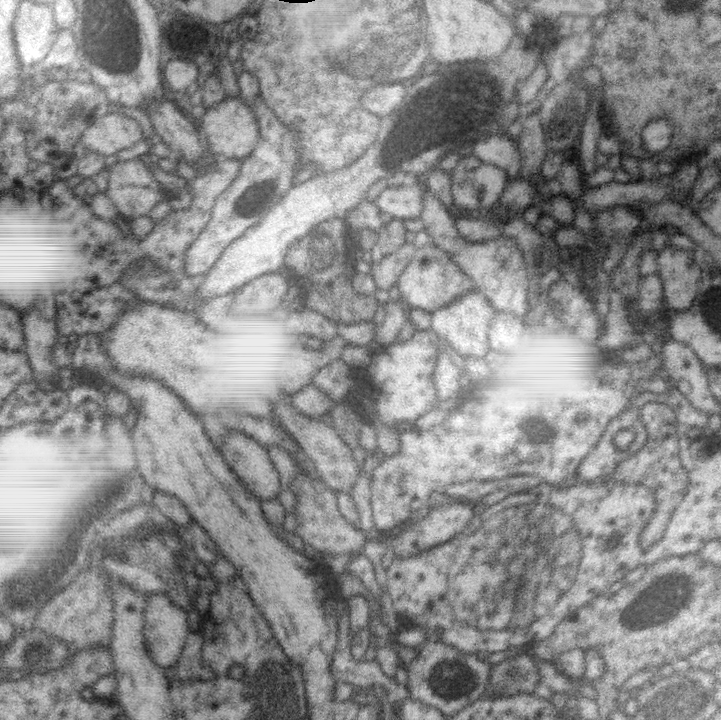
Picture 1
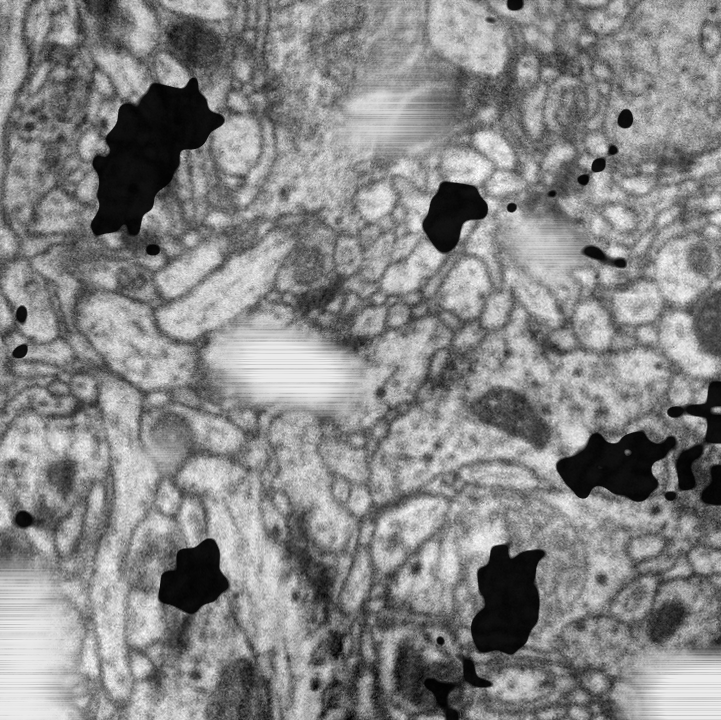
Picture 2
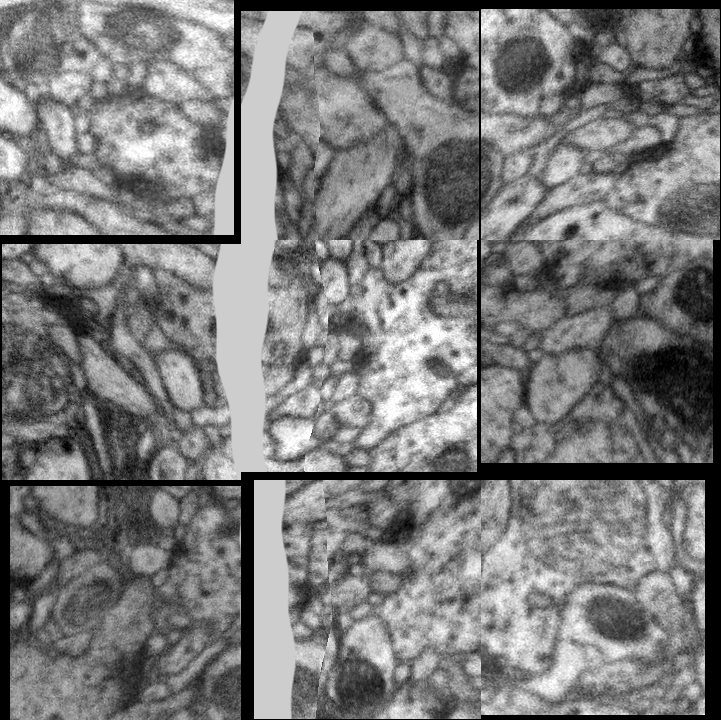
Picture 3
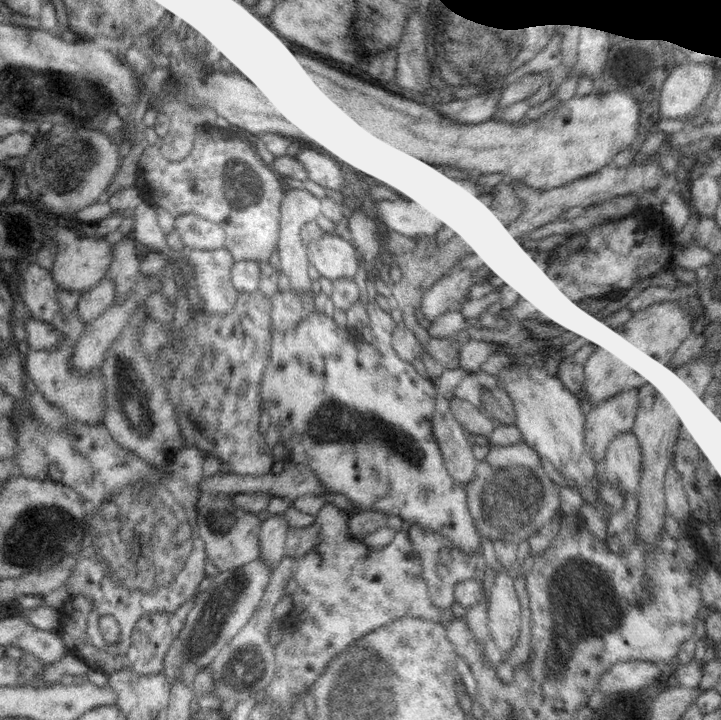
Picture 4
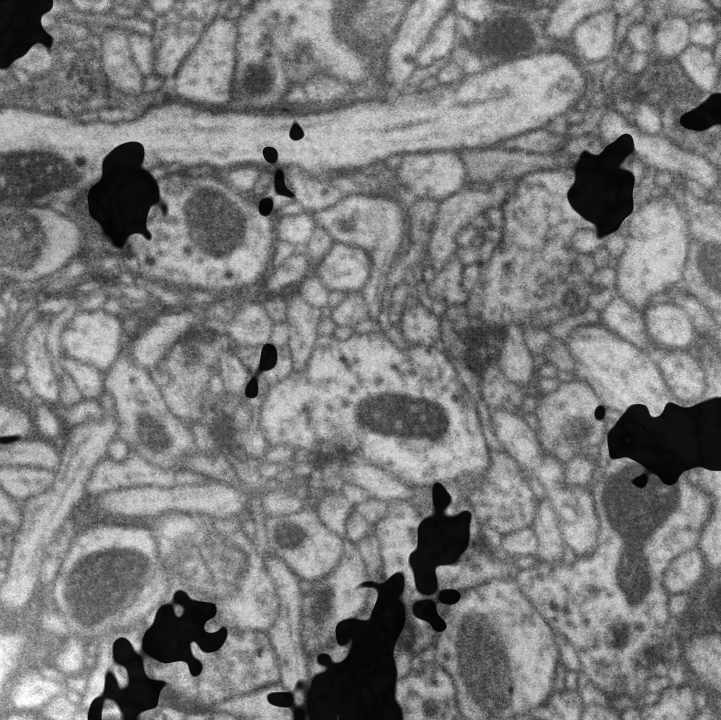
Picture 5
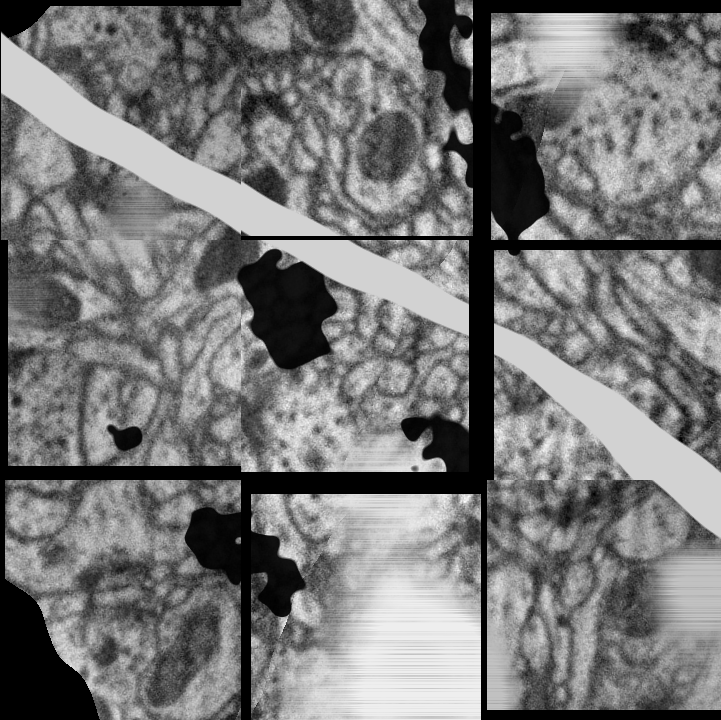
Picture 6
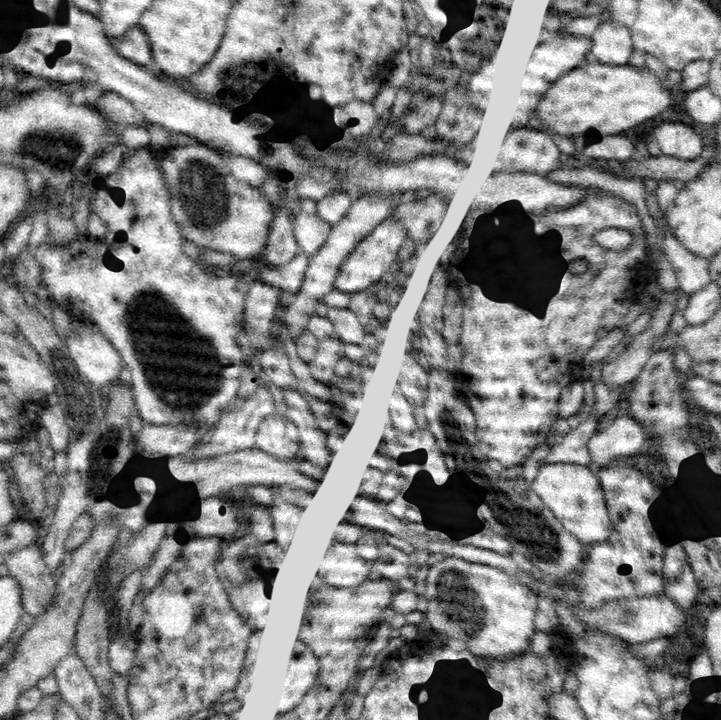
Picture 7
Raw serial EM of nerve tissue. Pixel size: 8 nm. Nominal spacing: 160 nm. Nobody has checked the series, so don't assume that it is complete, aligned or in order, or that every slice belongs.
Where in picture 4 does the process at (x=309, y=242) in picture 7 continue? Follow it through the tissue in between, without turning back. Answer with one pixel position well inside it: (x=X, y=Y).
(x=299, y=205)

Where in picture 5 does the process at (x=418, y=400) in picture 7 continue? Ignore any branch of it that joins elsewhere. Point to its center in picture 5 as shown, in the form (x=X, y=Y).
(x=419, y=328)

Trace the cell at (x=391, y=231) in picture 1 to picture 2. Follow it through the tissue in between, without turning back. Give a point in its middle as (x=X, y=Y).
(x=376, y=257)

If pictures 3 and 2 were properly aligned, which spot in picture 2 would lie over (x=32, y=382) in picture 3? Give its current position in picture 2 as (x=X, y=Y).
(x=379, y=40)

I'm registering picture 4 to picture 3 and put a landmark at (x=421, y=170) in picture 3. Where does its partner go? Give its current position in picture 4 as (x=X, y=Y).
(x=523, y=465)

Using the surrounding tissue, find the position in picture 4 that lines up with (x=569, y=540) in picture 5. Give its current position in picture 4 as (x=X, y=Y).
(x=499, y=605)

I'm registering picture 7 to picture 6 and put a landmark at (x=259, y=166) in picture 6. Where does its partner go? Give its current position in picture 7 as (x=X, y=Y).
(x=133, y=325)

